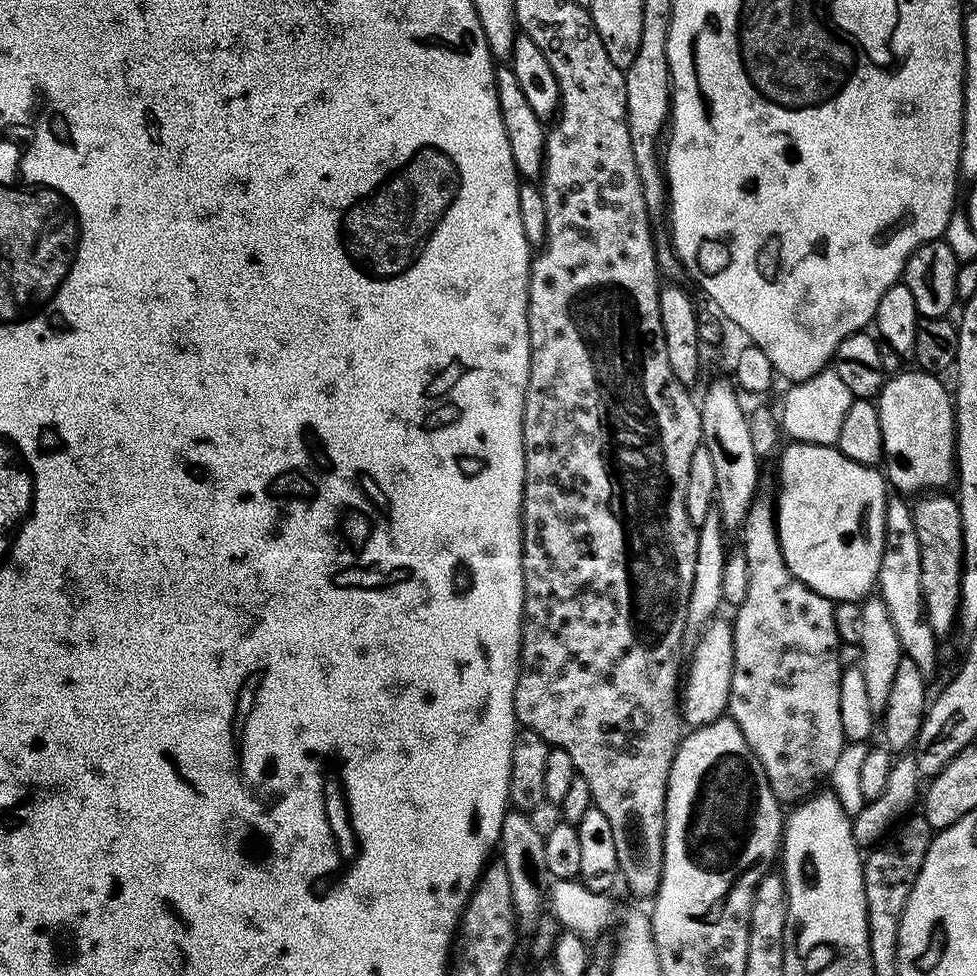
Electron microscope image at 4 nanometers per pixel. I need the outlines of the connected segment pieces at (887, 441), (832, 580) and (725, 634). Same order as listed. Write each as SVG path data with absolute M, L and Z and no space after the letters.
M901 370L889 375L875 401L884 443L882 468L887 483L900 494L920 494L925 490L943 489L943 484L953 479L956 462L953 397L949 389L948 392L944 389L940 381L943 379L939 375L911 371Z
M785 445L780 456L780 493L774 496L782 558L802 583L826 599L863 601L877 587L889 485L875 467L846 458L833 445Z
M713 618L705 624L703 632L695 641L692 662L687 663L682 680L682 720L689 729L701 728L721 719L727 713L730 698L730 682L734 670L734 638L731 623L726 619Z

